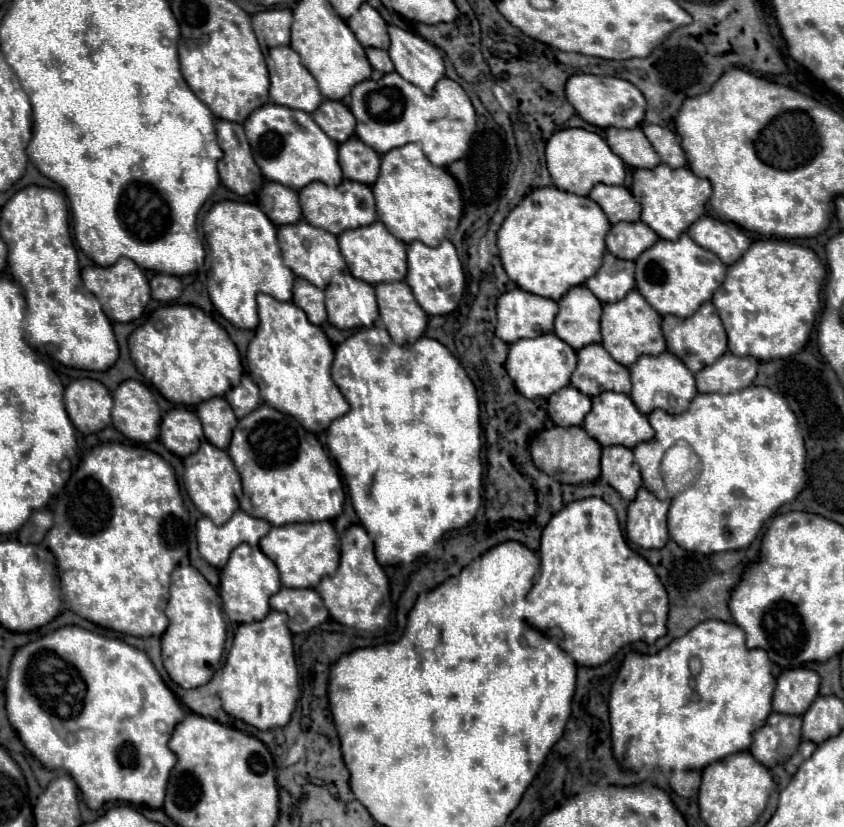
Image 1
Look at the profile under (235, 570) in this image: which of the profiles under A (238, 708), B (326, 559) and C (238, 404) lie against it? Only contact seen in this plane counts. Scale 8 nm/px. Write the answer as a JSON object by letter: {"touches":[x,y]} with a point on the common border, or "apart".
{"A":{"touches":[254,620]},"B":{"touches":[273,563]},"C":"apart"}

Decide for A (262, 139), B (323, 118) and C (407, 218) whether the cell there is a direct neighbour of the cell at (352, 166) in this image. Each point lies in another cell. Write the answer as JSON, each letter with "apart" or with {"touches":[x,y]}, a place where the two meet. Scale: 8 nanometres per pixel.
{"A":{"touches":[338,161]},"B":{"touches":[347,138]},"C":{"touches":[378,171]}}

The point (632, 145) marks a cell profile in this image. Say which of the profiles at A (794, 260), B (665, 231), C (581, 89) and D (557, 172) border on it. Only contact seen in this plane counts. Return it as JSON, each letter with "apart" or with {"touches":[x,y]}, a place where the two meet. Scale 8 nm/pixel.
{"A":"apart","B":{"touches":[647,168]},"C":{"touches":[622,127]},"D":{"touches":[611,149]}}

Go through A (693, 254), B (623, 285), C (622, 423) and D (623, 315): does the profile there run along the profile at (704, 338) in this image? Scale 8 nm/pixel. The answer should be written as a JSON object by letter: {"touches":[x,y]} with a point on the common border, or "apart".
{"A":{"touches":[688,315]},"B":"apart","C":"apart","D":{"touches":[663,334]}}

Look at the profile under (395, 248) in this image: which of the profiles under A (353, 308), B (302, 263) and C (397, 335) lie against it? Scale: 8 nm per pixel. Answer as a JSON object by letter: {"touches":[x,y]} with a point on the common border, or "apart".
{"A":{"touches":[359,279]},"B":{"touches":[341,252]},"C":{"touches":[389,280]}}

